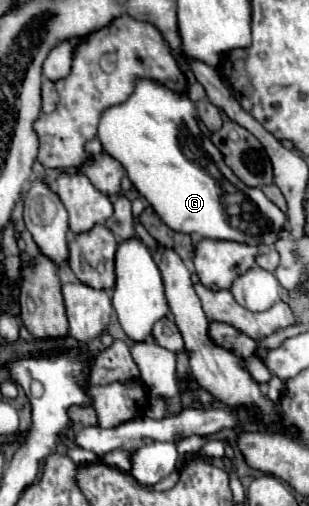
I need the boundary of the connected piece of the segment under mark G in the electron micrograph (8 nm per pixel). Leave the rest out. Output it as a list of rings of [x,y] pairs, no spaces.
[[[138,78],[134,94],[116,106],[110,106],[102,112],[98,124],[98,140],[106,154],[118,160],[134,188],[144,196],[150,206],[160,214],[160,218],[172,226],[172,230],[180,230],[184,234],[198,234],[202,238],[214,240],[234,240],[246,244],[272,246],[276,242],[278,230],[286,226],[286,214],[282,214],[260,188],[252,190],[244,186],[232,170],[222,160],[222,154],[212,146],[210,138],[202,136],[198,126],[198,110],[186,92],[172,92],[150,78]]]

